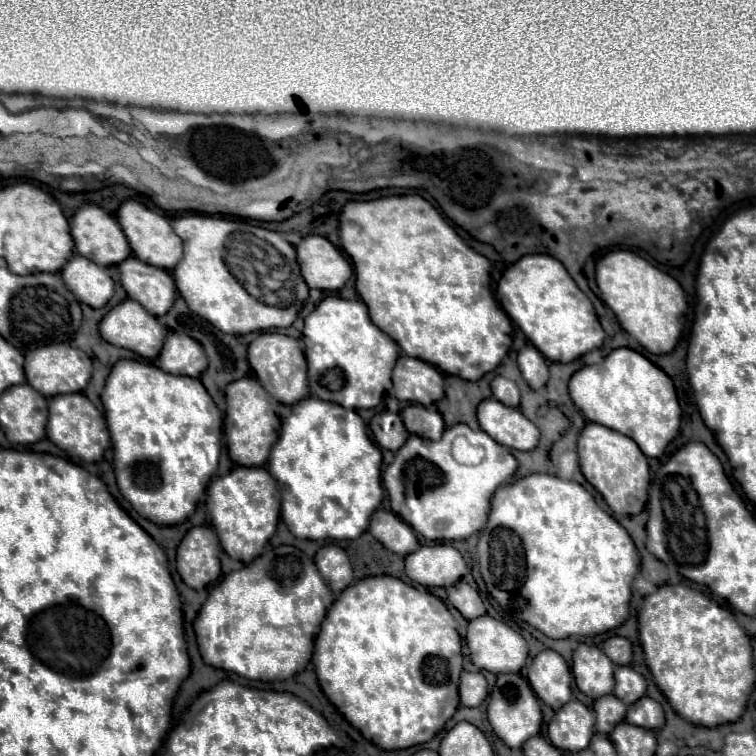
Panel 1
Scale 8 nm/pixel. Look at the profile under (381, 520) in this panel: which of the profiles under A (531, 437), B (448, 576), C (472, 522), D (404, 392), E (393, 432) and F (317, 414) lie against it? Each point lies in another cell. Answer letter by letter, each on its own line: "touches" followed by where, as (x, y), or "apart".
A: apart
B: touches (412, 551)
C: touches (402, 519)
D: apart
E: apart
F: touches (371, 516)

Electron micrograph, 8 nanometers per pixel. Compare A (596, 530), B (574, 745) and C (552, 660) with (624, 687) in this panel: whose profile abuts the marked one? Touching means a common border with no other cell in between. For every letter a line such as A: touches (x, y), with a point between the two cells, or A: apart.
A: apart
B: apart
C: apart

